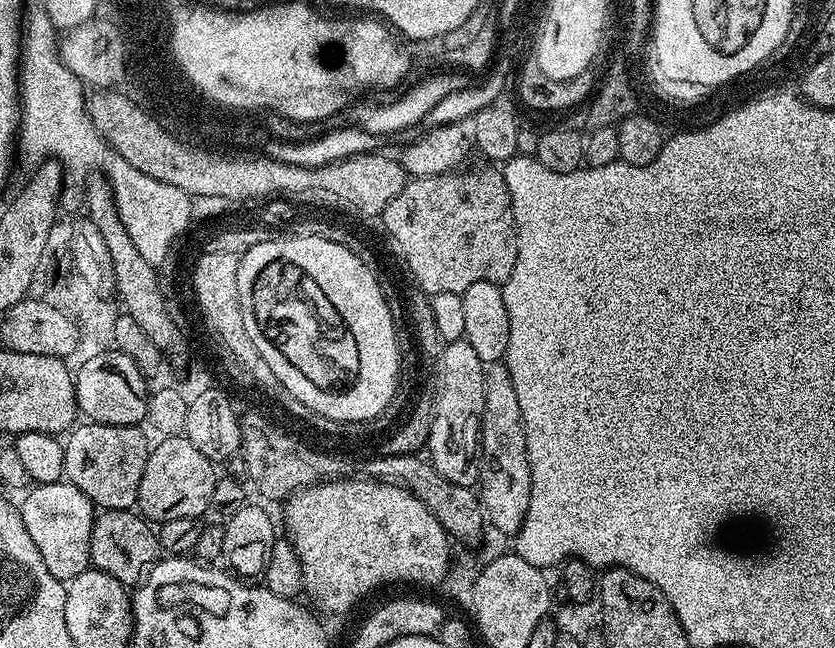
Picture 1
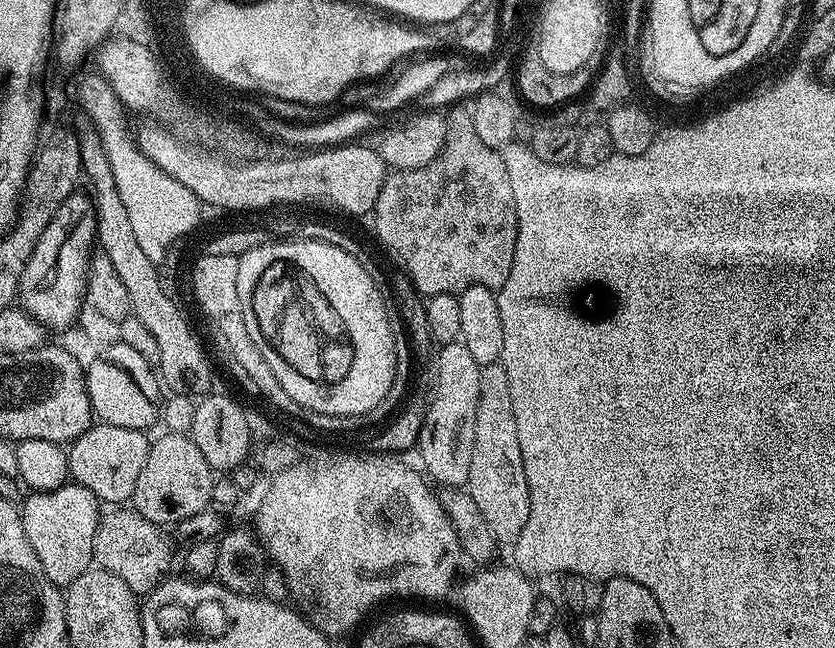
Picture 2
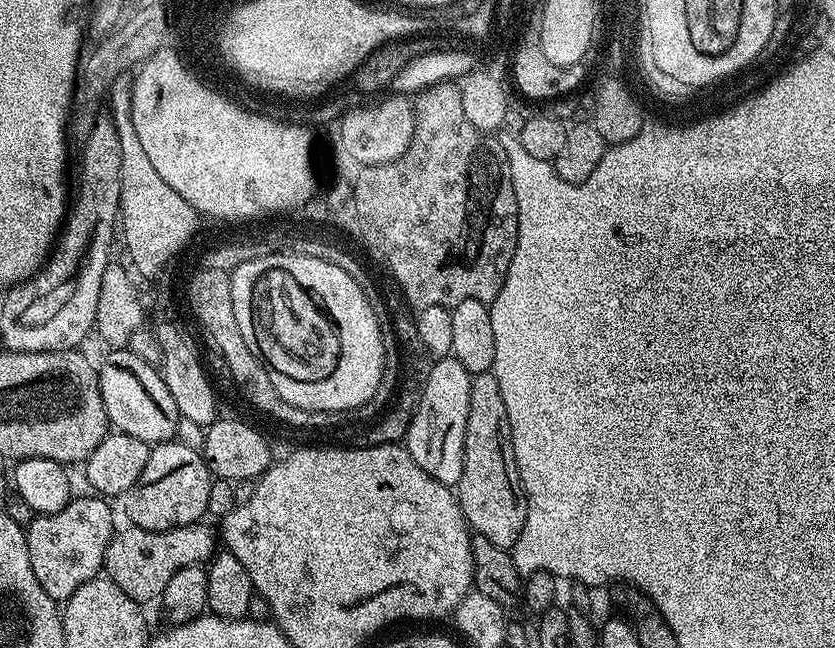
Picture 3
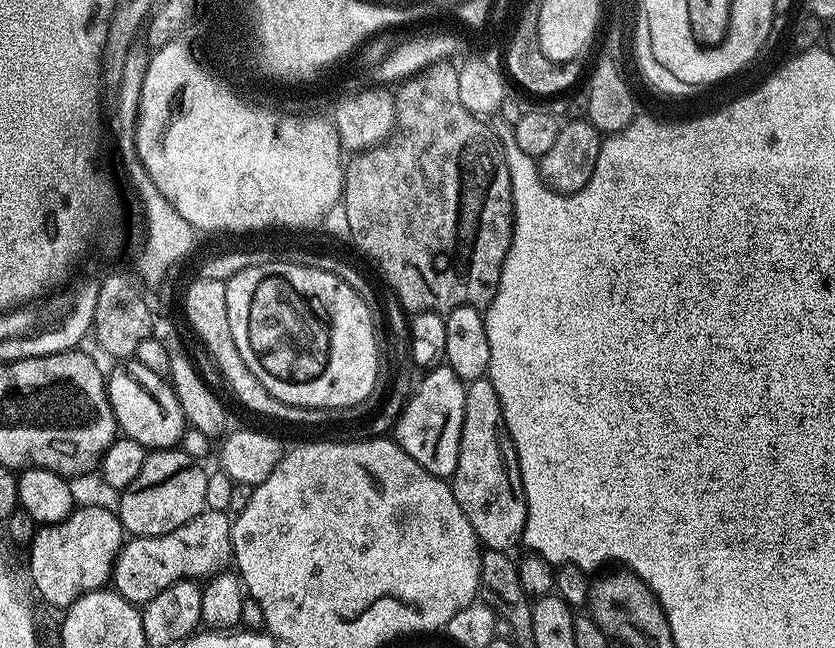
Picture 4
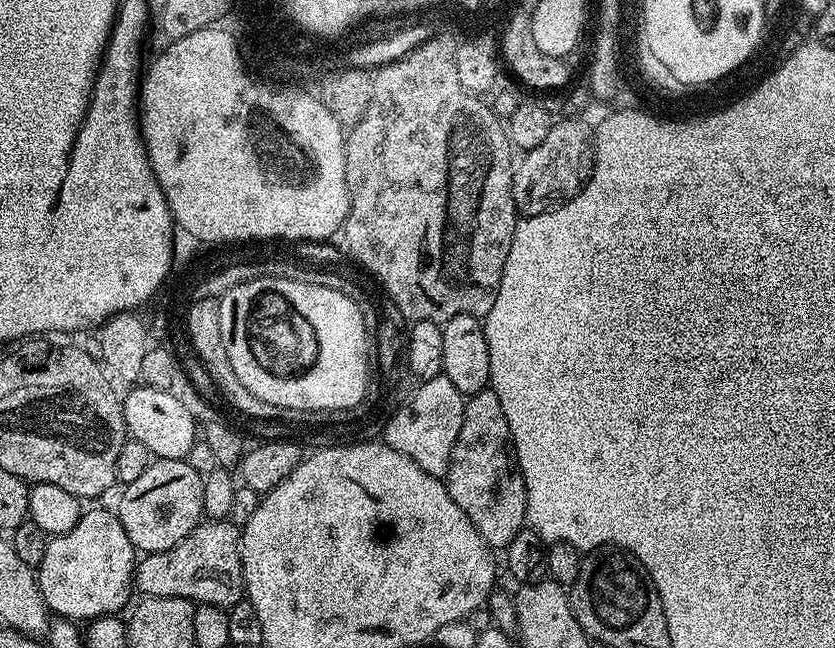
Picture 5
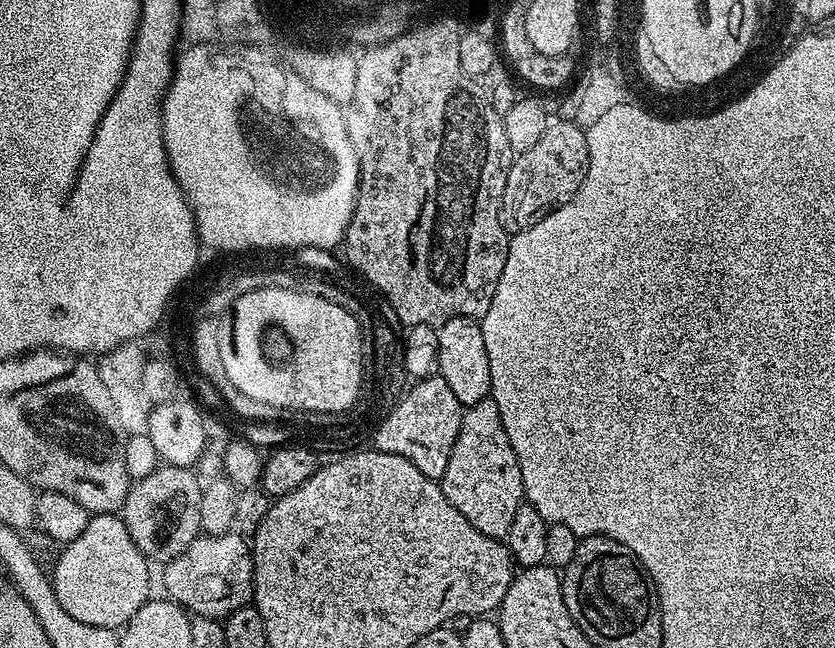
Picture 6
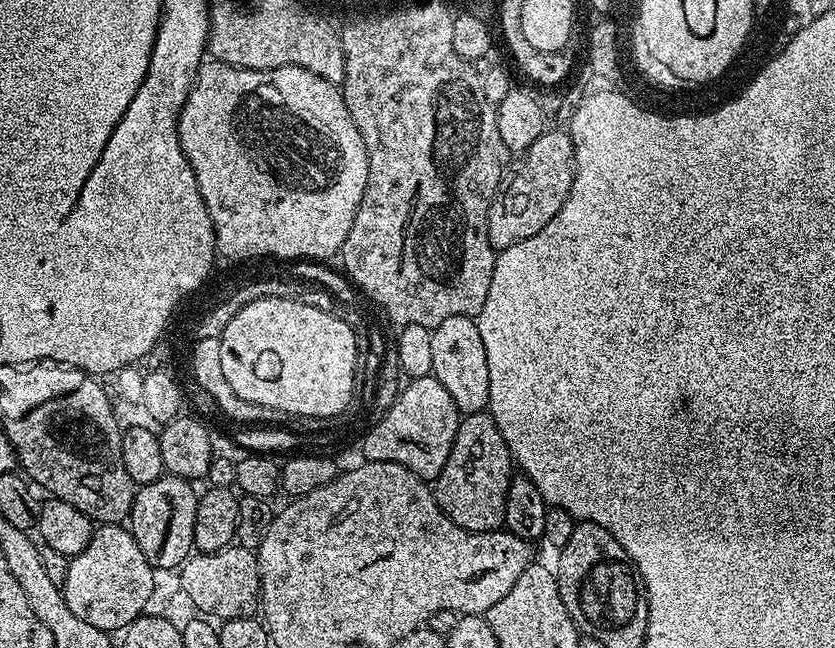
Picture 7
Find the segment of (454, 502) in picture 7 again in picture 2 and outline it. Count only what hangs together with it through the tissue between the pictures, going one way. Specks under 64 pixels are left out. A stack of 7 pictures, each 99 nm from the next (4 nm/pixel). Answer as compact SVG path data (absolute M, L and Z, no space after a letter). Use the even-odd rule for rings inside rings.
M499 362L485 364L480 370L478 406L474 414L474 458L470 458L470 474L466 491L470 494L470 498L474 498L474 506L478 506L478 514L486 518L486 526L490 526L490 534L494 534L497 545L515 545L518 534L522 534L522 526L526 526L526 518L530 518L530 494L526 486L526 474L522 470L522 450L518 450L518 426L514 426L510 382L506 382L506 370Z

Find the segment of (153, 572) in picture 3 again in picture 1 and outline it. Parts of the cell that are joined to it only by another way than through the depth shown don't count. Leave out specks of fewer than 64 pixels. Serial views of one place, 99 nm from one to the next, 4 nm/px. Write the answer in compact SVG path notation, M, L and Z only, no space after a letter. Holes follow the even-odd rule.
M122 508L97 511L90 534L91 567L110 574L110 578L118 578L118 582L126 586L135 586L161 556L162 549L157 533L143 516Z

